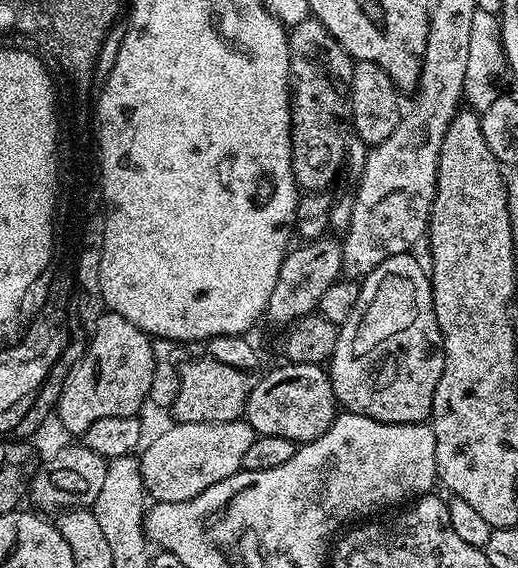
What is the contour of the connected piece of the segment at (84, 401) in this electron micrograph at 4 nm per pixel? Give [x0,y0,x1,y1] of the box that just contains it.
[58,313,154,437]

